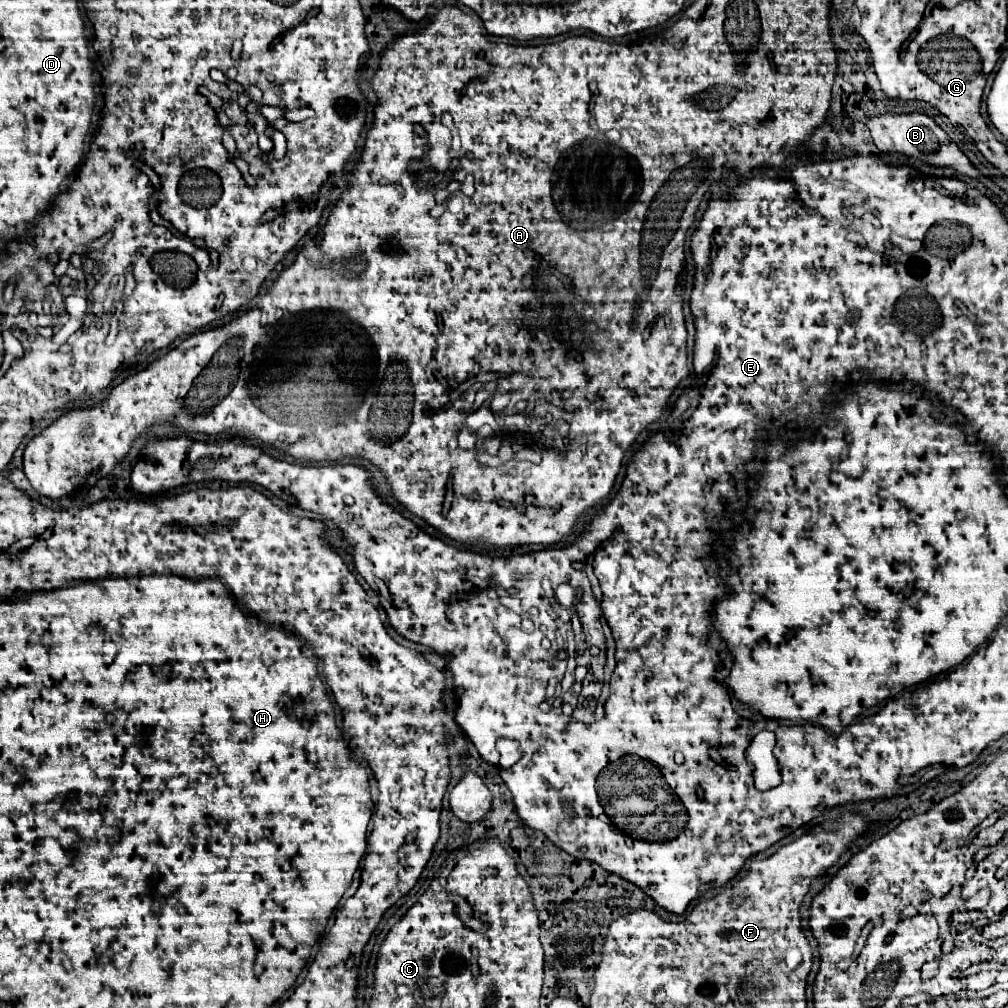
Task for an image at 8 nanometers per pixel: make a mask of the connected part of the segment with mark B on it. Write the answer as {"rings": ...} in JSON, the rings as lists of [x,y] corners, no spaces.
{"rings":[[[886,112],[886,114],[880,114],[876,118],[870,118],[866,122],[866,126],[870,128],[872,132],[872,138],[876,142],[876,146],[882,150],[882,152],[898,152],[898,154],[904,154],[904,156],[912,156],[912,158],[920,158],[932,166],[948,166],[960,174],[966,174],[970,178],[976,178],[984,184],[988,184],[990,180],[986,176],[982,176],[974,166],[972,162],[966,158],[966,154],[948,138],[948,134],[926,114],[918,114],[918,112],[912,112],[912,114],[892,114],[892,112]]]}

